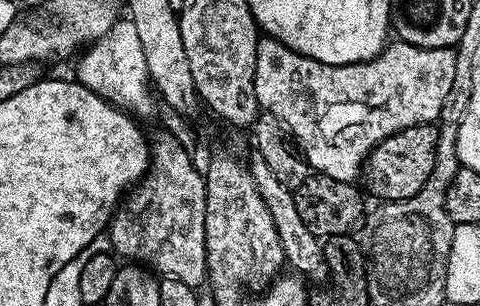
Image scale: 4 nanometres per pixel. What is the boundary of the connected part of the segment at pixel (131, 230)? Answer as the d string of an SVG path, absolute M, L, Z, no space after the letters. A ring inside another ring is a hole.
M162 133L158 140L150 143L150 168L138 180L133 190L125 196L120 209L113 212L108 224L108 238L111 248L123 260L133 261L159 276L179 279L184 281L184 285L198 289L208 279L204 233L206 181L203 172L199 168L198 171L194 168L194 163L186 150L184 144L169 133Z

